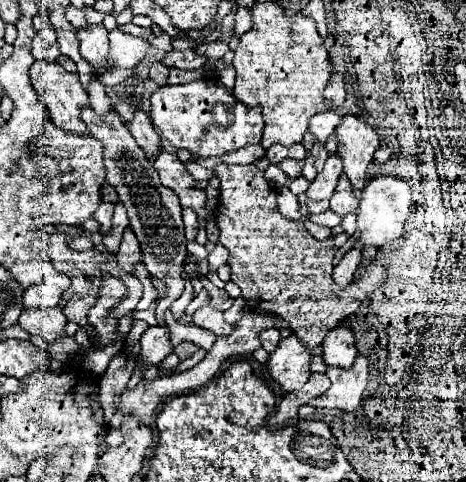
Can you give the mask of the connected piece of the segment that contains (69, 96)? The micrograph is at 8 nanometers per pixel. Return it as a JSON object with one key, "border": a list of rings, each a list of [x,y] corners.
{"border":[[[34,60],[34,64],[30,66],[30,78],[32,84],[38,92],[38,96],[44,100],[44,104],[50,110],[52,122],[68,132],[76,132],[76,134],[88,134],[86,132],[86,124],[82,122],[80,114],[82,114],[82,106],[88,104],[88,94],[78,78],[78,74],[66,72],[58,62],[42,62],[42,60]]]}

